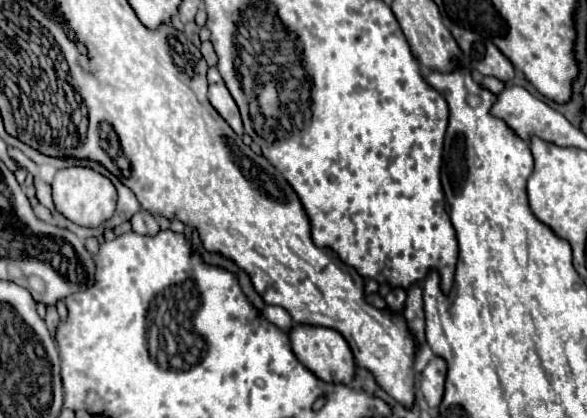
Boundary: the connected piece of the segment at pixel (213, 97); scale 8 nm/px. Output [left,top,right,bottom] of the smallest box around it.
[209,82,243,136]

